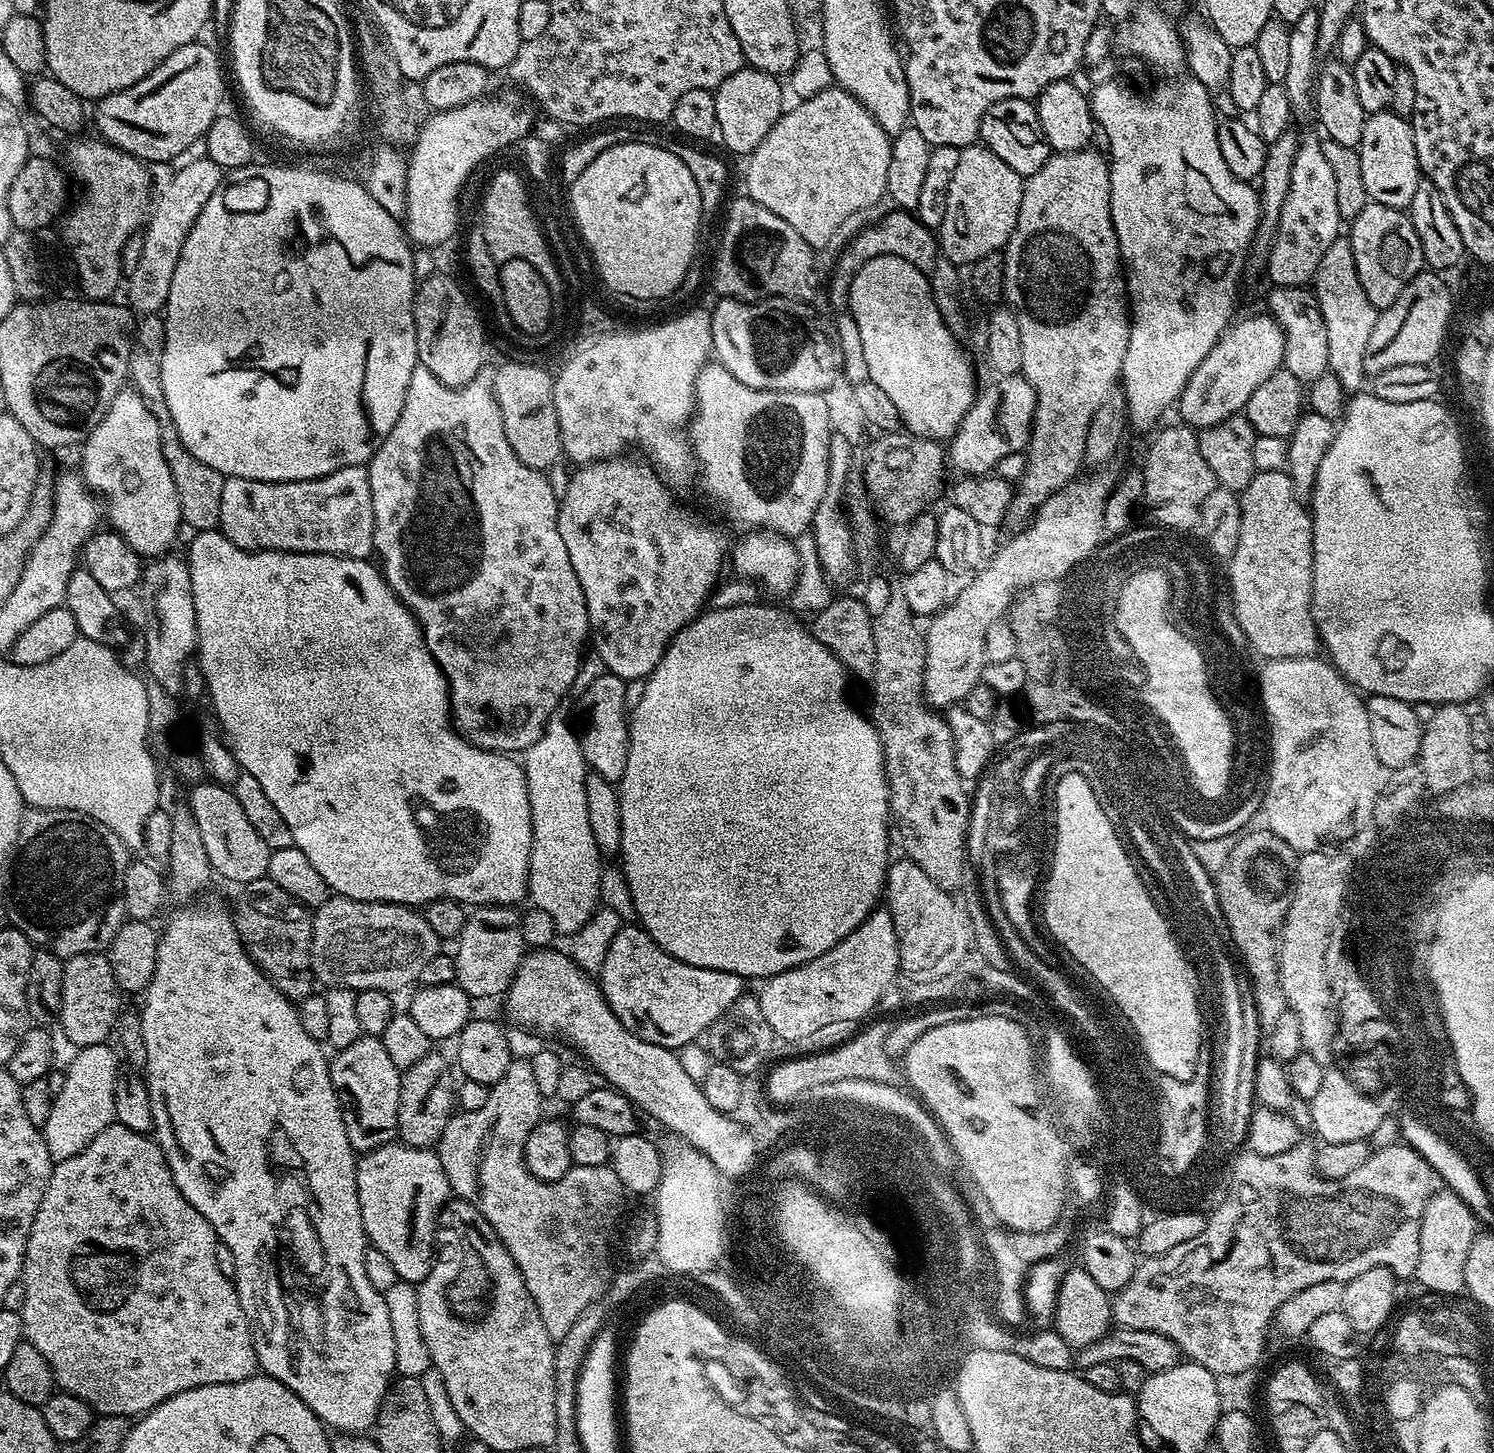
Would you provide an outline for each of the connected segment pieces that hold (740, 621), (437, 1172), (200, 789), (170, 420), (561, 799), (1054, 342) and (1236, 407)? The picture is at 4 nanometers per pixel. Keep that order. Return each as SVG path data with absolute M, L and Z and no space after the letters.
M747 604L746 606L730 606L726 610L708 610L688 623L673 640L668 643L668 649L662 654L656 669L643 681L644 689L640 692L640 701L635 704L630 712L628 721L628 757L626 758L626 774L620 779L618 791L620 793L620 809L622 810L622 842L618 859L624 863L624 880L628 883L628 892L632 895L632 904L640 915L639 927L648 932L658 942L658 946L665 948L674 958L678 958L687 964L693 964L699 968L710 970L722 970L733 972L745 978L760 976L767 978L776 976L791 968L797 968L799 964L810 962L818 958L826 950L830 950L841 940L854 931L856 927L867 918L881 903L882 893L886 888L886 877L888 875L888 832L890 836L890 813L888 811L888 782L884 779L884 748L880 744L880 736L876 732L876 726L871 719L859 716L854 709L848 705L848 680L849 673L844 663L813 634L807 623L803 624L799 615L793 614L787 607L775 608L772 604Z
M393 1142L373 1152L363 1153L357 1159L356 1181L358 1206L362 1210L362 1226L367 1243L386 1254L401 1281L419 1286L432 1269L440 1211L450 1199L446 1170L439 1155L431 1148L412 1148L403 1142Z
M196 782L191 787L192 793L186 797L186 803L194 822L198 822L198 834L202 834L202 846L206 846L213 873L235 886L265 879L272 849L262 842L258 830L254 830L254 825L246 818L231 787L215 782Z
M153 314L140 316L136 320L136 328L132 331L132 345L130 346L130 366L128 380L131 387L136 389L146 402L146 406L160 423L162 434L162 448L166 454L166 462L170 466L170 474L174 478L174 486L178 490L180 503L180 519L196 532L211 532L219 525L222 510L222 486L225 477L214 466L206 466L206 462L198 462L190 450L182 442L178 434L178 426L174 426L174 418L166 406L166 398L162 390L162 354L166 350L166 326L164 316Z
M561 706L548 720L542 738L534 746L524 749L522 763L526 774L526 786L530 798L530 818L532 819L532 845L530 846L530 866L526 881L526 892L532 896L536 908L546 910L554 922L557 933L562 937L575 936L596 911L600 900L600 847L590 834L590 814L586 810L586 778L588 763L582 758L582 746L578 746L573 717L568 717L567 707Z
M1095 147L1079 148L1077 152L1058 152L1049 155L1048 160L1033 176L1024 181L1022 206L1018 210L1018 222L1010 234L1008 243L1004 245L1004 300L1007 307L1016 313L1019 333L1022 338L1022 366L1020 372L1030 382L1036 392L1036 412L1032 415L1032 436L1028 440L1026 455L1026 470L1022 478L1015 485L1012 493L1012 505L1007 514L1007 519L1024 522L1035 513L1036 509L1043 506L1057 490L1064 487L1077 475L1076 472L1084 464L1084 447L1086 446L1086 426L1090 426L1090 418L1094 418L1098 406L1106 398L1106 394L1117 387L1122 358L1126 358L1126 346L1130 342L1130 301L1126 287L1126 277L1122 271L1120 247L1118 238L1114 234L1114 222L1110 214L1110 174L1108 173L1109 159L1103 151L1095 152Z
M1271 315L1237 319L1223 332L1210 354L1202 358L1198 370L1186 382L1178 401L1179 419L1193 430L1203 430L1226 418L1243 413L1250 394L1280 369L1284 363L1284 335Z

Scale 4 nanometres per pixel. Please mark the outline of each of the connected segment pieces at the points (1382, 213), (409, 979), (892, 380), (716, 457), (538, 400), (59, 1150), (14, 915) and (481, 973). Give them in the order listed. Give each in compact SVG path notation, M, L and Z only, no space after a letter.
M1369 203L1362 214L1350 221L1350 239L1354 250L1354 266L1358 266L1358 282L1366 290L1366 298L1378 310L1388 308L1402 290L1425 267L1418 234L1414 234L1412 218L1407 211Z
M335 894L329 895L328 901L320 908L312 912L312 975L317 981L320 980L324 986L334 988L355 988L357 992L362 990L382 990L389 994L396 994L399 988L404 988L407 984L415 985L419 981L422 970L426 967L426 962L434 958L441 951L442 941L439 936L430 930L430 922L415 907L405 906L402 904L379 904L369 900L351 900L345 896Z
M900 257L870 258L853 278L848 308L862 336L868 379L877 383L897 406L901 425L912 435L929 440L944 442L951 438L977 398L976 372L972 369L971 358L960 346L958 336L947 328L932 301L929 277Z
M718 362L705 364L698 374L696 411L687 429L698 465L698 480L740 530L763 530L799 538L811 529L814 512L822 502L822 494L826 494L828 451L834 431L824 399L819 392L754 390L746 382L738 382Z
M512 360L492 376L492 389L502 410L502 424L510 450L526 462L526 466L547 470L562 460L564 447L558 426L558 410L554 410L554 376L536 364Z
M105 1042L86 1046L75 1054L77 1056L66 1064L66 1082L62 1091L53 1096L50 1118L46 1118L42 1129L46 1150L50 1150L50 1158L54 1162L74 1158L74 1154L86 1150L86 1146L90 1146L90 1142L94 1142L94 1138L98 1138L98 1134L116 1120L117 1049Z
M61 808L25 811L16 849L8 865L6 910L9 925L26 934L37 949L53 952L63 961L87 952L104 952L126 919L122 882L129 862L130 850L122 838L118 838L110 826L102 826L102 822L86 814Z
M485 904L468 912L468 920L455 941L455 983L473 1001L487 996L503 997L512 985L514 974L526 955L522 916L507 904Z

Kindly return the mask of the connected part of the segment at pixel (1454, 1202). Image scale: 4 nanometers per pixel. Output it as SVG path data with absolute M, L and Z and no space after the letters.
M1449 1190L1433 1191L1432 1197L1426 1202L1426 1210L1422 1210L1422 1226L1418 1230L1418 1266L1416 1267L1415 1283L1432 1292L1441 1292L1444 1298L1459 1293L1464 1288L1464 1270L1466 1268L1466 1254L1478 1234L1478 1221L1470 1207Z

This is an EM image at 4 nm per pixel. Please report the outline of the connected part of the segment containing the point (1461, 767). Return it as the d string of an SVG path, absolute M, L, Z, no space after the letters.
M1441 704L1436 709L1434 718L1422 725L1424 733L1420 743L1418 765L1427 791L1432 794L1443 794L1460 788L1473 779L1472 763L1478 760L1474 746L1470 746L1469 709L1462 704Z

